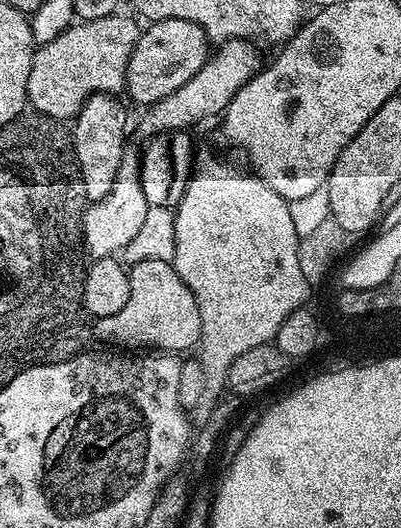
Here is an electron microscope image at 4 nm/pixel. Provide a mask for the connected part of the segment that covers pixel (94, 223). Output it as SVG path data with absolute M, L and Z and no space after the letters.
M126 149L123 160L119 164L119 172L115 172L115 184L111 184L111 192L107 196L90 201L85 207L85 219L81 222L83 250L90 259L112 258L120 255L135 240L139 227L149 211L147 196L143 196L141 183L141 160L138 151Z

